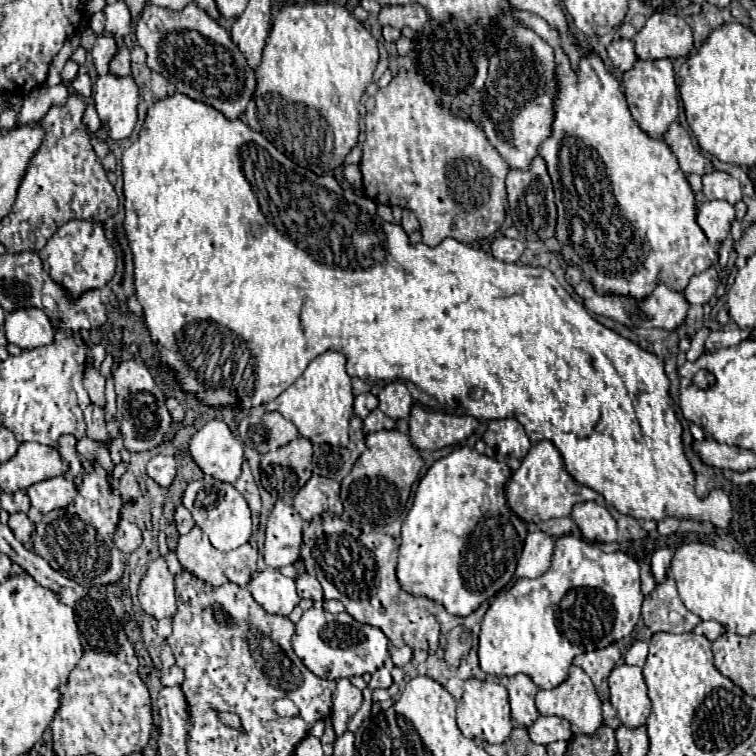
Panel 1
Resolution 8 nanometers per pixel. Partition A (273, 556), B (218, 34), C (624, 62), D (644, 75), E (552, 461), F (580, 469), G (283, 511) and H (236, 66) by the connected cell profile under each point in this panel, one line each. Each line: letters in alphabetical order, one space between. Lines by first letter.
A G
B H
C
D
E
F

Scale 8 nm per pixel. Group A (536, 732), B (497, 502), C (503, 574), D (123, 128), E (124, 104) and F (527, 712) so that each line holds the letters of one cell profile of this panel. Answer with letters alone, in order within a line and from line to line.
A
B C
D E
F

